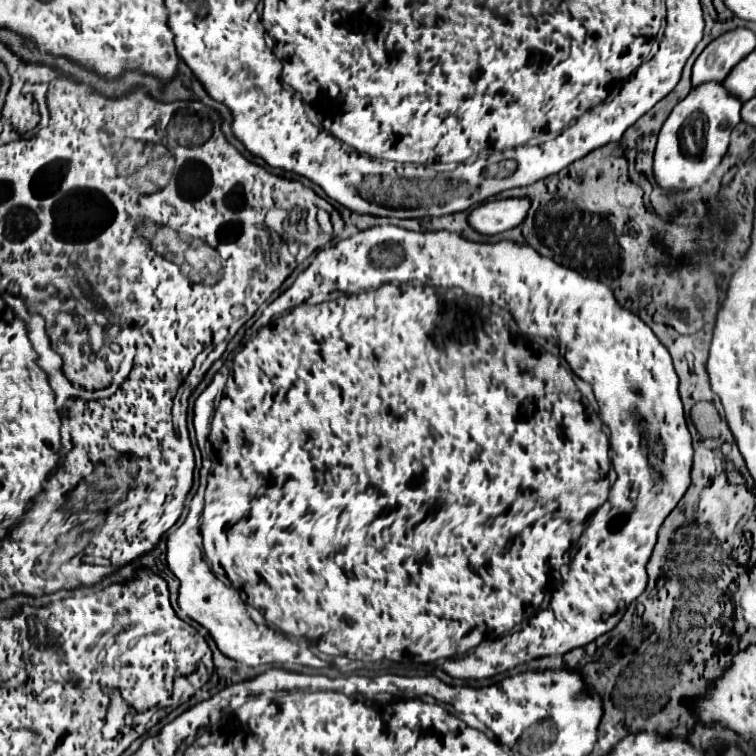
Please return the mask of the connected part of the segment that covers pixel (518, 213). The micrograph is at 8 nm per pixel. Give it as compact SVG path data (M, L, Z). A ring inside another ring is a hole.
M508 198L480 204L470 212L470 226L480 234L492 236L512 230L526 220L530 210L530 200L526 198Z

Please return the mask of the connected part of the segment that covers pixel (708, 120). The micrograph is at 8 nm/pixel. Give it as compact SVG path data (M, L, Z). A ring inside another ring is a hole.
M718 82L702 84L694 88L682 102L678 102L658 136L658 146L654 152L656 182L666 190L682 192L704 186L728 150L730 128L736 128L740 122L740 108L742 102L732 98Z

